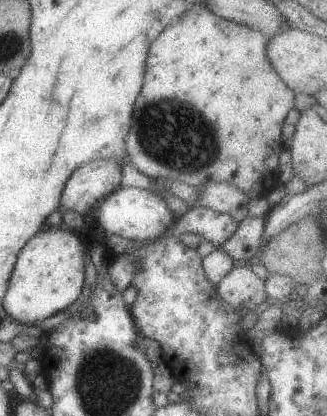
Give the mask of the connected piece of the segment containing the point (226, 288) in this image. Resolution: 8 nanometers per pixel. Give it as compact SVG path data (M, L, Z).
M248 266L232 267L216 286L217 295L235 309L250 312L266 300L264 275Z

